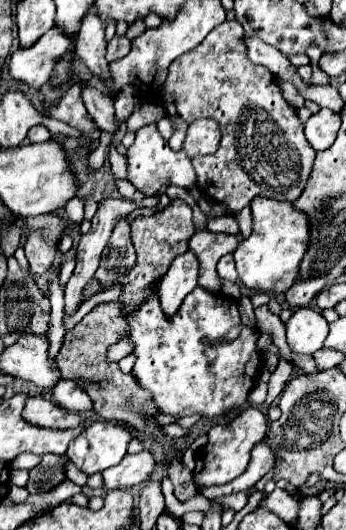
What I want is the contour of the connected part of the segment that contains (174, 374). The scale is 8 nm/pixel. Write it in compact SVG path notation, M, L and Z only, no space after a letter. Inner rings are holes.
M154 287L146 305L138 313L130 313L126 321L130 325L128 339L136 343L134 353L138 359L134 375L144 389L154 393L154 401L164 415L188 417L200 413L212 419L248 403L248 393L260 371L260 351L256 347L260 333L244 327L238 339L230 343L222 341L234 325L242 325L236 301L226 295L206 293L206 289L198 287L186 297L180 313L166 321L158 305L158 287ZM204 339L216 341L216 345L206 345Z

